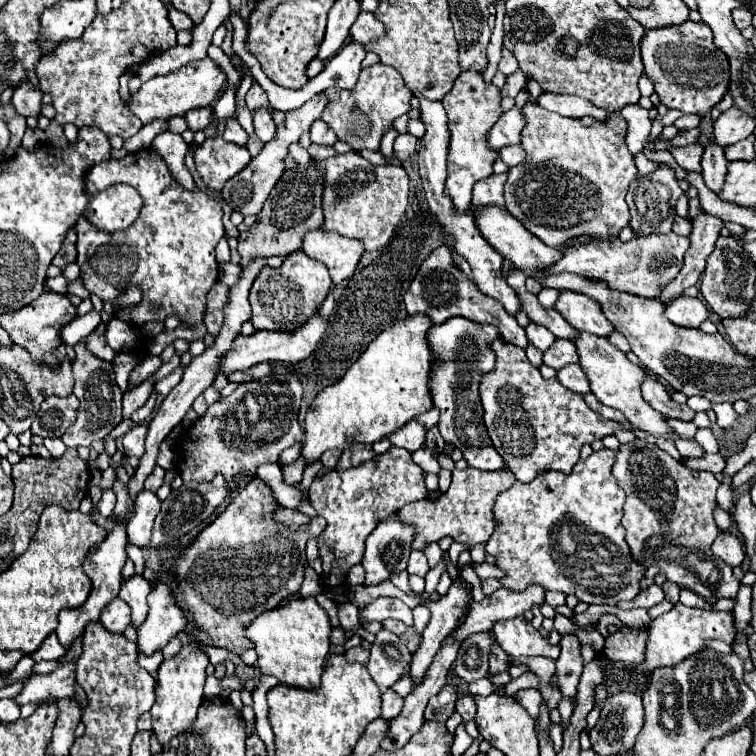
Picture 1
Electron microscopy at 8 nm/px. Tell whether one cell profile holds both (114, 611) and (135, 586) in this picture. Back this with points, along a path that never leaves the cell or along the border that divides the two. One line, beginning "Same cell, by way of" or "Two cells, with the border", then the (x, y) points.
Two cells, with the border (118, 597), (122, 598), (127, 604), (129, 604), (130, 611), (132, 611), (132, 622)

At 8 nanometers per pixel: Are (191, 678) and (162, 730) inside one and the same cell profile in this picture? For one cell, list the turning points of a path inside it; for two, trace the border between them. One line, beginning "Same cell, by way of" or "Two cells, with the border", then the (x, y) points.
Same cell, by way of (186, 684), (175, 704)

